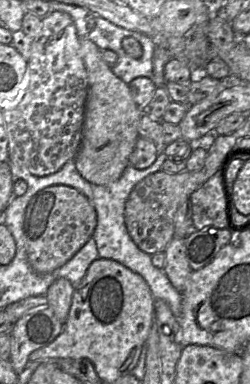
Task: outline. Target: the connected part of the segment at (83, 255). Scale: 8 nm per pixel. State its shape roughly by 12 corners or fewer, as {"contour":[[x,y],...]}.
{"contour":[[91,237],[62,267],[51,272],[51,284],[65,278],[78,286],[99,258]]}

